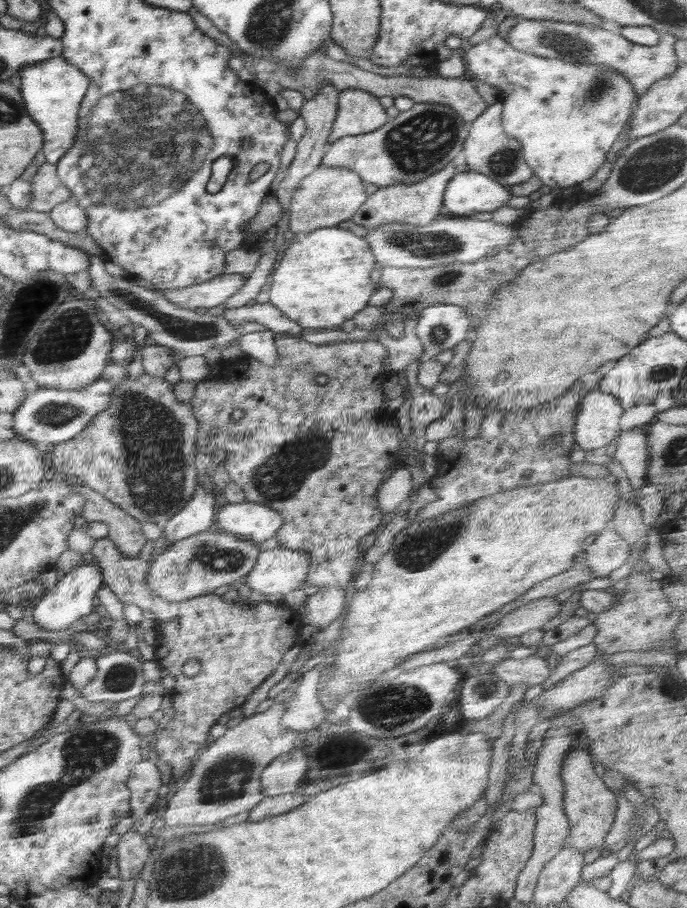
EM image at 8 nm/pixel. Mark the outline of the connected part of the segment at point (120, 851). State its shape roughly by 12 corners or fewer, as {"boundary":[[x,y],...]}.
{"boundary":[[131,827],[115,857],[120,878],[138,876],[150,856],[146,836]]}

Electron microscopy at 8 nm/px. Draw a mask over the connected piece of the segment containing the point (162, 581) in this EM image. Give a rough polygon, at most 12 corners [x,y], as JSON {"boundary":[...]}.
{"boundary":[[208,528],[162,550],[145,584],[168,602],[239,584],[260,554]]}

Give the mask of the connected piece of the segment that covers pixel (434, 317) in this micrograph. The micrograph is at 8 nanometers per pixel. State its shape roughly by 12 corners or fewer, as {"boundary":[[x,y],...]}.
{"boundary":[[428,304],[416,336],[427,361],[466,340],[475,317],[464,306]]}

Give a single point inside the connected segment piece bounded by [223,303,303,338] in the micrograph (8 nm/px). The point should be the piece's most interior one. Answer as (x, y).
(266, 313)

